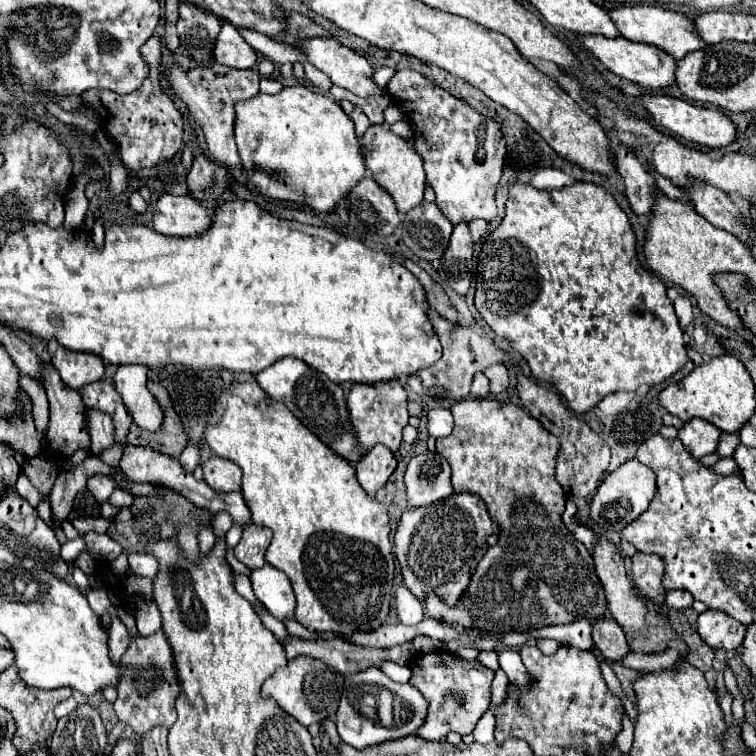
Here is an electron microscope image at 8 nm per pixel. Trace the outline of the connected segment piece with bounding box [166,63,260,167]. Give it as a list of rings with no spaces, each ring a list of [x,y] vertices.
[[[214,63],[210,67],[196,67],[190,71],[172,67],[166,73],[168,73],[168,79],[172,83],[176,97],[184,99],[190,115],[202,127],[210,157],[214,157],[216,161],[228,163],[232,167],[240,165],[240,157],[238,157],[236,141],[234,141],[234,115],[236,115],[234,107],[236,103],[248,101],[250,97],[258,93],[260,75],[254,69],[234,69],[228,65],[220,65],[220,63]]]

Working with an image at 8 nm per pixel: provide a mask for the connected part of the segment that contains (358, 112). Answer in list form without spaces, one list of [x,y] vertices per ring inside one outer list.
[[[342,99],[340,101],[340,107],[344,109],[344,113],[354,121],[354,125],[356,125],[356,133],[358,133],[358,137],[362,137],[362,133],[370,127],[370,121],[368,121],[368,117],[366,117],[366,113],[362,111],[362,107],[358,107],[358,105],[354,105],[354,103],[350,103],[348,99]]]

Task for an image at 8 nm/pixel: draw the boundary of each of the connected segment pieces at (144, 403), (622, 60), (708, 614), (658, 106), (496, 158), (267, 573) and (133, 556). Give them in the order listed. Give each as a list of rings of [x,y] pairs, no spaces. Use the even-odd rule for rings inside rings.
[[[120,365],[114,375],[114,385],[130,409],[134,423],[142,429],[156,431],[162,423],[162,411],[146,389],[146,373],[146,365]]]
[[[584,35],[584,37],[580,37],[580,41],[584,43],[586,49],[590,49],[606,65],[608,71],[612,71],[618,77],[624,77],[624,79],[628,79],[628,81],[644,87],[644,89],[666,89],[676,79],[674,57],[670,53],[654,47],[654,45],[628,41],[624,37],[608,39],[608,37],[602,37],[602,35]]]
[[[704,611],[698,615],[698,635],[712,649],[738,649],[746,627],[722,611]]]
[[[654,95],[654,97],[642,97],[642,105],[654,115],[654,119],[664,125],[666,129],[674,131],[676,135],[684,137],[686,141],[692,141],[692,143],[700,143],[700,145],[706,145],[710,149],[716,149],[716,147],[726,147],[730,145],[736,135],[738,135],[738,129],[736,125],[724,115],[720,113],[718,109],[708,109],[708,107],[698,107],[698,105],[692,105],[688,101],[682,101],[682,99],[676,99],[676,97],[668,97],[668,95]]]
[[[414,69],[396,71],[388,91],[404,109],[408,121],[414,123],[414,147],[424,161],[426,185],[434,189],[440,211],[454,225],[470,223],[472,219],[492,221],[498,213],[496,187],[506,159],[506,139],[500,125]]]
[[[272,565],[254,569],[252,589],[272,617],[276,617],[278,621],[286,621],[294,617],[296,599],[288,577],[280,569],[274,569]]]
[[[130,553],[128,563],[134,569],[134,573],[144,575],[144,577],[154,577],[156,575],[156,559],[146,553]]]

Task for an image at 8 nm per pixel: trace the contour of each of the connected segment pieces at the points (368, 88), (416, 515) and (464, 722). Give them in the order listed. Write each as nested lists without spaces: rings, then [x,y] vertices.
[[[316,37],[316,39],[310,39],[310,41],[302,41],[302,43],[300,43],[300,49],[308,55],[308,61],[310,61],[316,69],[320,69],[322,73],[326,73],[326,75],[332,79],[334,85],[344,87],[344,89],[352,91],[352,93],[358,95],[358,97],[388,95],[386,89],[382,89],[382,87],[378,87],[378,85],[374,83],[374,79],[372,79],[374,69],[372,69],[372,65],[370,65],[370,61],[368,61],[366,57],[354,53],[352,49],[344,47],[340,41],[336,41],[336,39],[332,39],[332,37],[330,37],[330,39]]]
[[[454,493],[430,507],[404,511],[398,521],[394,543],[406,587],[418,599],[432,591],[448,605],[454,605],[460,599],[460,593],[466,591],[476,561],[488,549],[490,535],[492,519],[484,501],[472,493]]]
[[[432,651],[428,653],[428,663],[412,663],[412,677],[410,685],[414,685],[424,699],[428,701],[428,713],[424,719],[424,725],[416,731],[416,735],[438,741],[440,737],[446,737],[450,731],[456,731],[460,735],[468,735],[474,731],[478,719],[488,711],[490,707],[490,683],[494,679],[494,671],[486,669],[478,661],[466,661],[456,657],[450,651]]]

